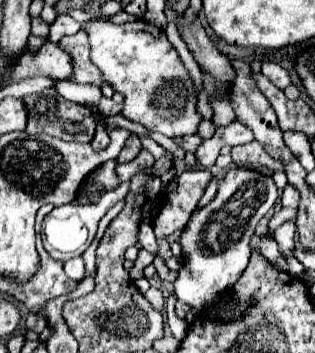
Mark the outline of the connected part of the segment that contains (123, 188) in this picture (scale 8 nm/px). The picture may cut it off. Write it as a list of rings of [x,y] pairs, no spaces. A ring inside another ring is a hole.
[[[122,182],[118,188],[112,188],[108,190],[102,200],[94,206],[82,206],[78,202],[74,204],[66,204],[66,206],[58,206],[54,208],[46,218],[44,218],[44,224],[42,224],[42,244],[46,248],[46,252],[54,258],[54,260],[70,260],[74,256],[82,256],[82,252],[90,246],[90,242],[94,240],[94,234],[96,234],[96,228],[98,228],[98,222],[100,218],[118,202],[118,200],[124,200],[126,198],[126,192],[130,188],[130,182]]]

